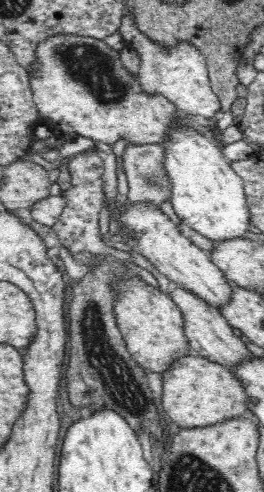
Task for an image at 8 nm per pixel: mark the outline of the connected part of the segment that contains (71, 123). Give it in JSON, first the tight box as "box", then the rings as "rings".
{"box":[29,34,212,145],"rings":[[[54,34],[42,40],[35,49],[35,64],[29,73],[29,82],[33,91],[33,100],[38,108],[40,122],[50,124],[53,135],[61,138],[88,137],[92,141],[102,141],[106,145],[114,145],[116,141],[124,139],[134,145],[160,144],[167,140],[167,131],[176,124],[188,126],[198,130],[200,134],[212,137],[212,130],[208,126],[202,126],[186,114],[180,112],[177,107],[166,98],[144,92],[139,78],[126,70],[122,64],[120,54],[110,48],[103,40],[89,38],[78,34]]]}

